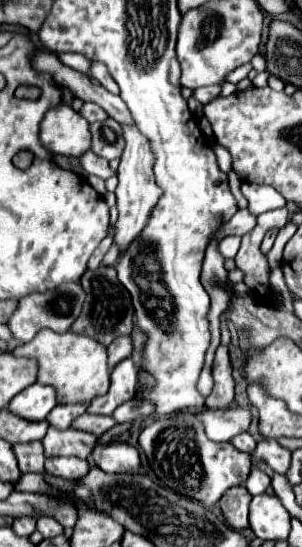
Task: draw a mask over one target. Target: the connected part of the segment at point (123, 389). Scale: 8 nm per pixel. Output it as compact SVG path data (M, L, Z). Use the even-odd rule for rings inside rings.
M131 358L119 362L111 372L111 386L105 396L89 402L89 414L113 414L117 406L129 402L137 394L137 368Z

